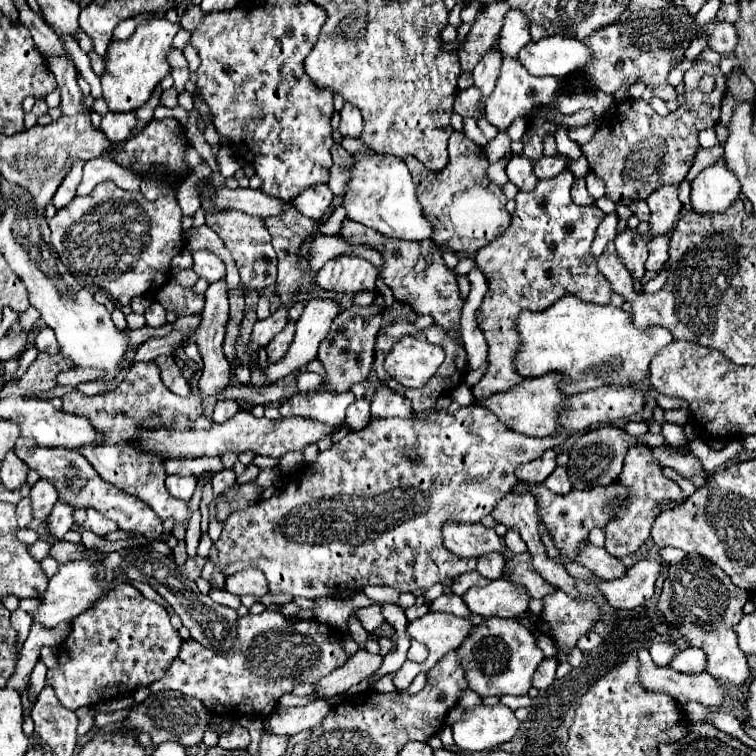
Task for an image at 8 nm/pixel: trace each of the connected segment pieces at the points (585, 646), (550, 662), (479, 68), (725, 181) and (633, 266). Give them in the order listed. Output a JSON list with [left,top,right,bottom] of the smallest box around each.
[[578,632,602,652],[534,658,556,690],[472,46,504,100],[690,164,740,214],[616,228,648,280]]

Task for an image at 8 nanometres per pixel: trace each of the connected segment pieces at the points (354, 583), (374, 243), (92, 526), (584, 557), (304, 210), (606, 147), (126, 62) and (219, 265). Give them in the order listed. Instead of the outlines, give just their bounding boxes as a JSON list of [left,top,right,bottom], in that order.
[[216,386,646,598],[338,220,462,342],[80,508,118,536],[576,542,626,580],[292,184,334,220],[582,62,726,204],[102,18,182,112],[192,250,226,282]]

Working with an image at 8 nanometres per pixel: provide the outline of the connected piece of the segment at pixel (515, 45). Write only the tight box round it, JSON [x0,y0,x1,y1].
[498,10,530,58]

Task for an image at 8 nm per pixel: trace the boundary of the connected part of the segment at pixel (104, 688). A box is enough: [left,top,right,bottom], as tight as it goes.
[46,584,182,710]

